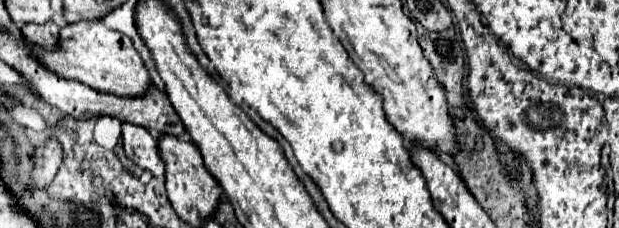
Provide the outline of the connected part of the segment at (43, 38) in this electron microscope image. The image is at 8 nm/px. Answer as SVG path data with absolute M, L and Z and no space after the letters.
M53 21L45 23L45 25L25 25L23 29L23 35L29 43L37 45L37 47L45 47L47 51L53 51L57 49L57 41L59 41L59 25L55 25Z

